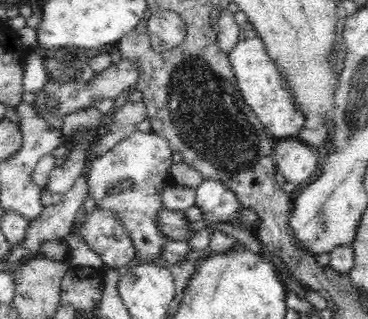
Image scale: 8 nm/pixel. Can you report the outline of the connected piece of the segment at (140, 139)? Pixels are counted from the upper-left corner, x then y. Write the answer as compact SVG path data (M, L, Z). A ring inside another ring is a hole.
M137 130L96 158L88 168L89 196L95 199L97 207L117 213L137 249L137 258L162 258L164 242L169 239L157 228L156 216L161 209L167 209L160 203L159 197L160 188L165 183L173 183L169 176L169 167L173 164L172 153L171 145L162 136L152 131ZM126 178L131 178L132 187L115 191L115 184Z

